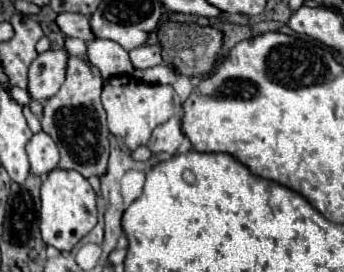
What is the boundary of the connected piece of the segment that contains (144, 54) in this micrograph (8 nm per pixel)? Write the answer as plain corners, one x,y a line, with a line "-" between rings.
144,45
129,52
130,60
136,69
152,68
164,62
162,46

